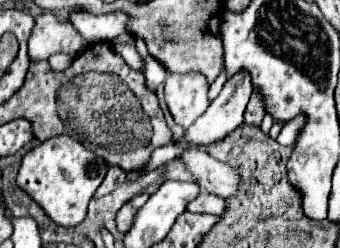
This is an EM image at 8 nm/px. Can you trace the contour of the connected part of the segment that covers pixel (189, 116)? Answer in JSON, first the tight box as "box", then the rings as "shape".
{"box":[165,73,209,127],"shape":[[[171,73],[165,81],[165,101],[181,127],[193,125],[209,107],[209,83],[203,73]]]}

